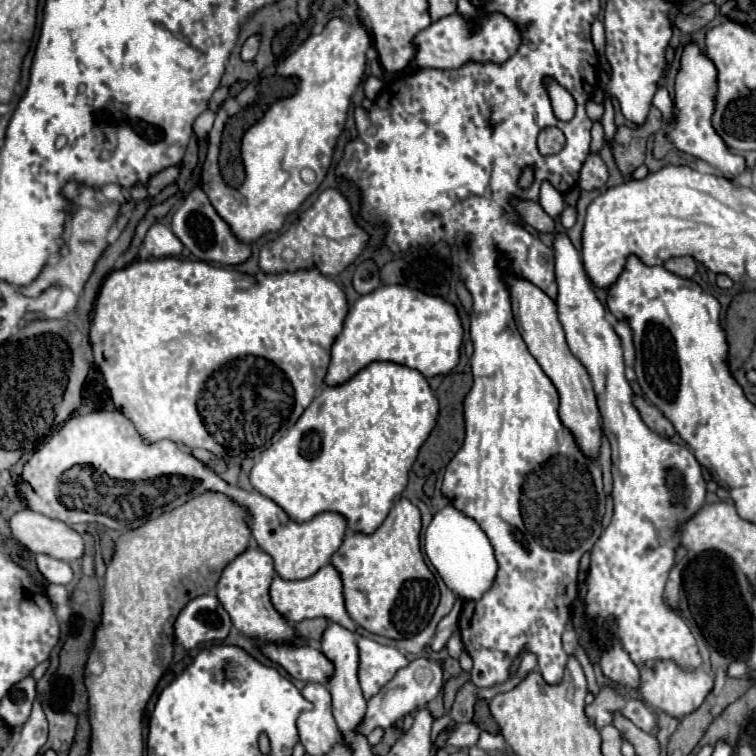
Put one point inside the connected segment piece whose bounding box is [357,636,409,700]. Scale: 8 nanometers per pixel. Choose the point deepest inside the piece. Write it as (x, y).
(378, 664)

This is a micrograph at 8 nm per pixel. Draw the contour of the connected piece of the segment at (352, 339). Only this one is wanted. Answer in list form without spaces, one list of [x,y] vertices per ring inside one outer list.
[[[379,286],[371,294],[361,296],[345,318],[341,334],[331,346],[331,364],[325,376],[327,386],[339,386],[351,380],[357,372],[367,368],[373,362],[395,362],[407,368],[421,372],[425,378],[447,374],[459,362],[459,348],[463,340],[463,328],[457,310],[439,296],[429,296],[407,286]]]

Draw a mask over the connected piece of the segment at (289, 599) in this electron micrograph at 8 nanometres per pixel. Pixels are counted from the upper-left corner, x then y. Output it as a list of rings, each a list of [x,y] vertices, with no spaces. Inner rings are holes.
[[[331,564],[323,566],[317,574],[309,576],[305,580],[289,582],[289,580],[283,580],[283,578],[275,576],[269,594],[271,594],[271,602],[273,602],[275,610],[285,620],[289,620],[291,624],[301,622],[305,618],[319,618],[319,616],[323,616],[323,618],[329,618],[329,620],[341,624],[343,628],[347,628],[351,632],[355,632],[355,628],[357,628],[357,624],[349,618],[349,614],[345,610],[345,604],[343,604],[343,584],[341,584],[339,572]]]

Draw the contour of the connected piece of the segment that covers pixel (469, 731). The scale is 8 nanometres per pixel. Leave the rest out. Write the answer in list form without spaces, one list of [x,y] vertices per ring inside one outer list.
[[[469,722],[469,724],[457,726],[457,730],[449,734],[447,744],[455,748],[471,748],[477,744],[477,740],[479,740],[479,728],[473,722]]]

